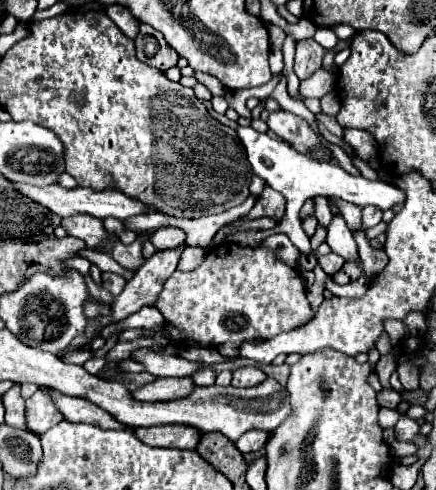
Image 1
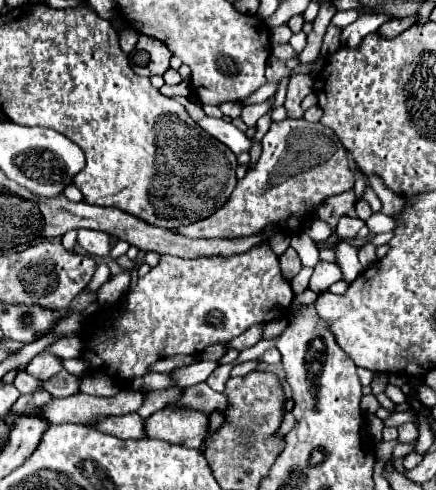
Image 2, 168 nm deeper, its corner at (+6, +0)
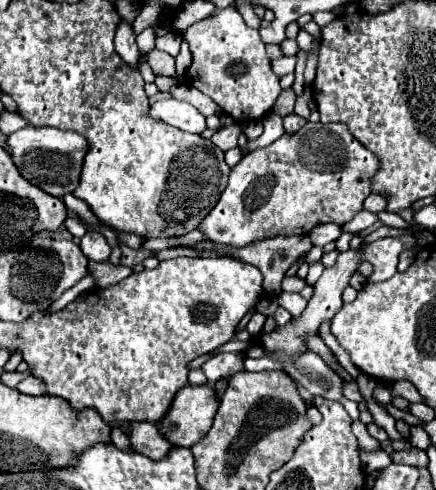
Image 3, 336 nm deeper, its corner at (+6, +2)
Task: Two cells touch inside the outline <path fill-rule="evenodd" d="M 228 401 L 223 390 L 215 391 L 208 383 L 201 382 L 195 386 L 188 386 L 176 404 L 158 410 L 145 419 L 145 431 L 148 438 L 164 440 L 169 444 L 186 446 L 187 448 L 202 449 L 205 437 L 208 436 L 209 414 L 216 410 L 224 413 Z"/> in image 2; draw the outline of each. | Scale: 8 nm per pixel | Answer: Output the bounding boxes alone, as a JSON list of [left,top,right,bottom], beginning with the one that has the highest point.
[[175,382,228,416],[144,404,209,449]]

